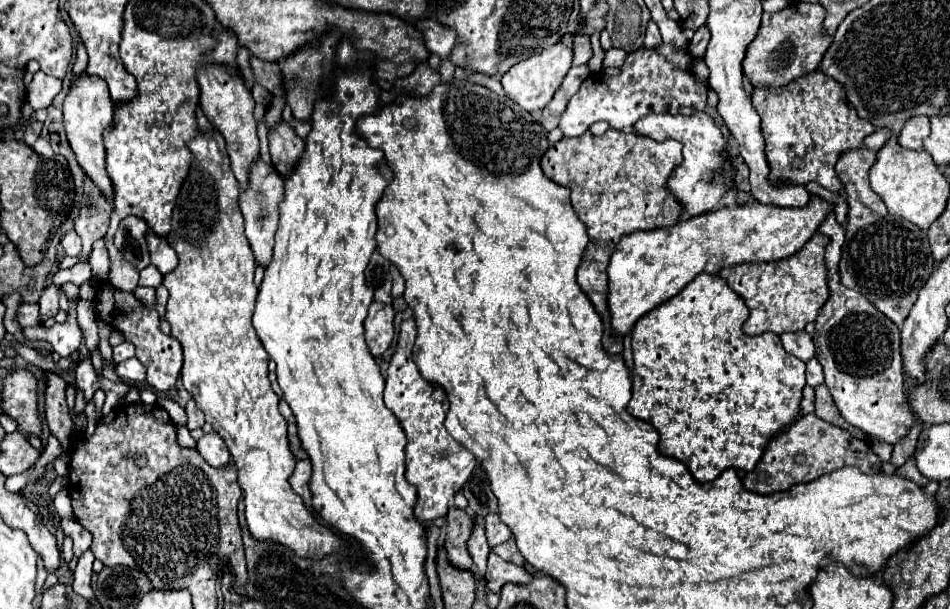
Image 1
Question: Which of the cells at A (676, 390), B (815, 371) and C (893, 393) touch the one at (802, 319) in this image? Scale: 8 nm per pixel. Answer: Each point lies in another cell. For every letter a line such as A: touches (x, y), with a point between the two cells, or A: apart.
A: touches (748, 310)
B: apart
C: touches (827, 271)

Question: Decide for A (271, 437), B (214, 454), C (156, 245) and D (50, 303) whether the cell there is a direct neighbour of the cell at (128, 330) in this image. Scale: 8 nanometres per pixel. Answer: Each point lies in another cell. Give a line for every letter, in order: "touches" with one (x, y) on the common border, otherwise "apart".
A: touches (182, 353)
B: apart
C: apart
D: apart

